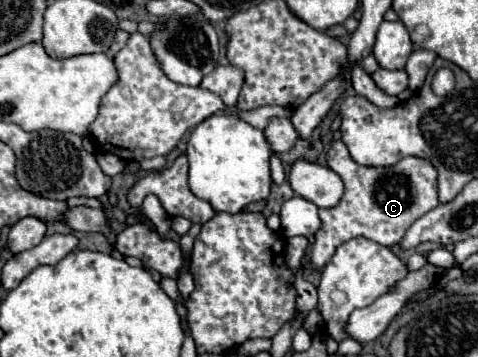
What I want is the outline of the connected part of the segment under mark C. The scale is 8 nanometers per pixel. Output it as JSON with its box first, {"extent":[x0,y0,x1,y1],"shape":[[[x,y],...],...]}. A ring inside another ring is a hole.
{"extent":[305,140,439,268],"shape":[[[335,140],[327,150],[327,164],[345,182],[345,194],[337,206],[319,210],[323,226],[319,228],[315,242],[307,248],[305,254],[313,268],[323,268],[343,242],[357,236],[369,238],[381,246],[395,246],[417,218],[439,204],[437,170],[425,158],[405,156],[395,166],[369,168],[357,164],[351,158],[347,146],[341,140]]]}

